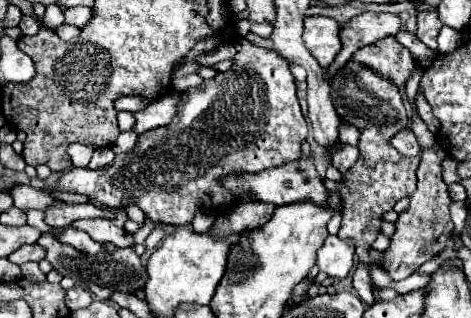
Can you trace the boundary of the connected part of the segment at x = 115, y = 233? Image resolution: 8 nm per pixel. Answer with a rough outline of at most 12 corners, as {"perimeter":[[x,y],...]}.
{"perimeter":[[76,220],[74,228],[86,230],[98,244],[116,248],[134,246],[130,232],[110,220]]}

